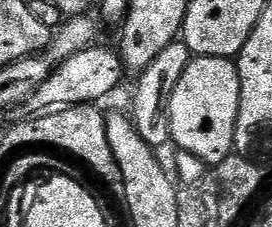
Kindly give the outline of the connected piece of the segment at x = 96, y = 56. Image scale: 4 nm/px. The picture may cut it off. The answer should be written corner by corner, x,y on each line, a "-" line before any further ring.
94,46
79,50
79,54
71,54
63,63
58,64
53,72
30,94
27,107
36,114
45,114
50,110
60,110
70,104
91,104
101,102
104,96
109,96
121,84
121,79
127,76
127,69
121,60
121,53
116,47
101,48

